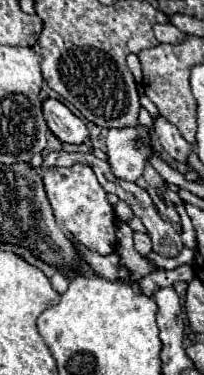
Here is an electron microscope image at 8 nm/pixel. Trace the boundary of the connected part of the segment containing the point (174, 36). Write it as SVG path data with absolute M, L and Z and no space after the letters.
M166 23L166 25L154 25L154 35L160 43L170 43L170 45L176 45L176 43L182 43L186 39L186 35L176 29L172 23Z

